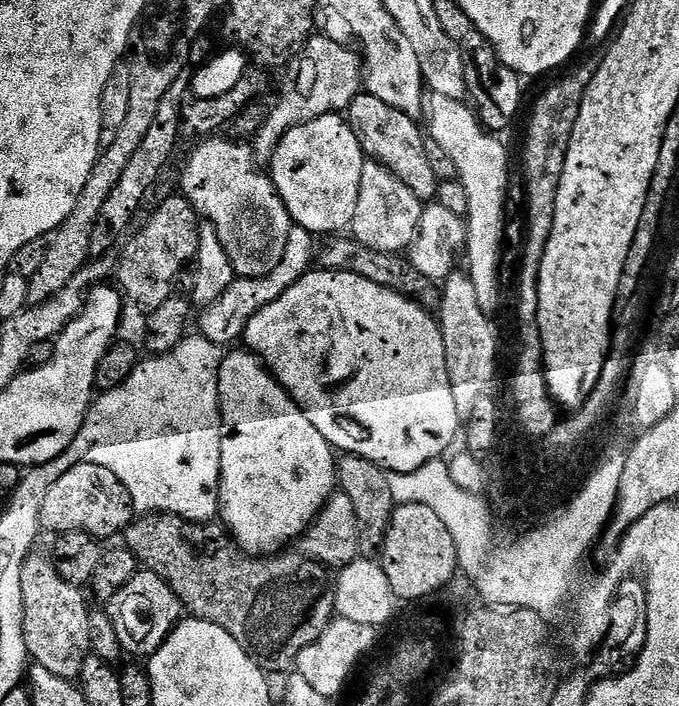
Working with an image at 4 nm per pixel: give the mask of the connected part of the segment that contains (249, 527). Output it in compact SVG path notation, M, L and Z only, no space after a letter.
M251 350L244 352L232 352L223 357L220 366L220 373L217 376L219 404L221 406L221 422L223 424L223 436L221 438L221 480L220 480L220 508L222 509L223 523L232 527L230 530L231 539L254 557L271 557L281 550L287 549L288 543L299 541L304 531L312 525L312 521L324 509L325 504L334 495L338 488L338 456L328 439L310 422L310 418L304 413L303 408L284 391L284 388L277 382L275 376L264 367L263 360Z

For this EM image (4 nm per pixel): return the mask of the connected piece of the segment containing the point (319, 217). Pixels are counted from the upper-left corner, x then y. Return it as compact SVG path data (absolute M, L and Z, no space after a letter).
M343 115L319 116L305 124L291 128L280 139L280 145L270 157L270 175L280 197L292 215L293 225L305 228L313 234L340 234L351 225L358 206L359 186L362 182L363 166L366 161L364 149L360 146L360 139L356 137L351 123Z

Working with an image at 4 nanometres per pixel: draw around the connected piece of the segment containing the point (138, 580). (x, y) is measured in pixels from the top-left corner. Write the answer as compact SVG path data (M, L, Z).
M140 570L132 580L125 583L116 594L106 611L117 632L121 645L129 652L137 652L143 658L151 658L172 632L185 619L186 609L179 595L174 592L168 581L153 570Z

